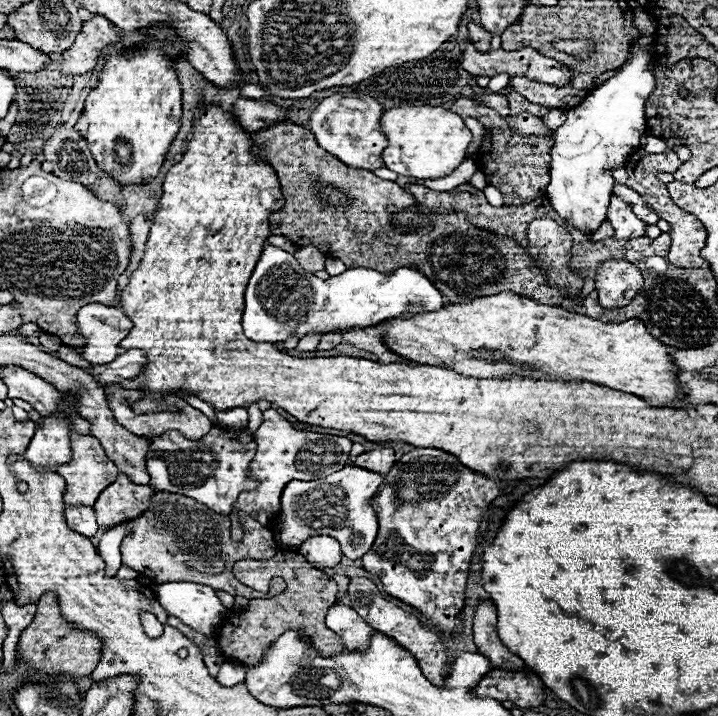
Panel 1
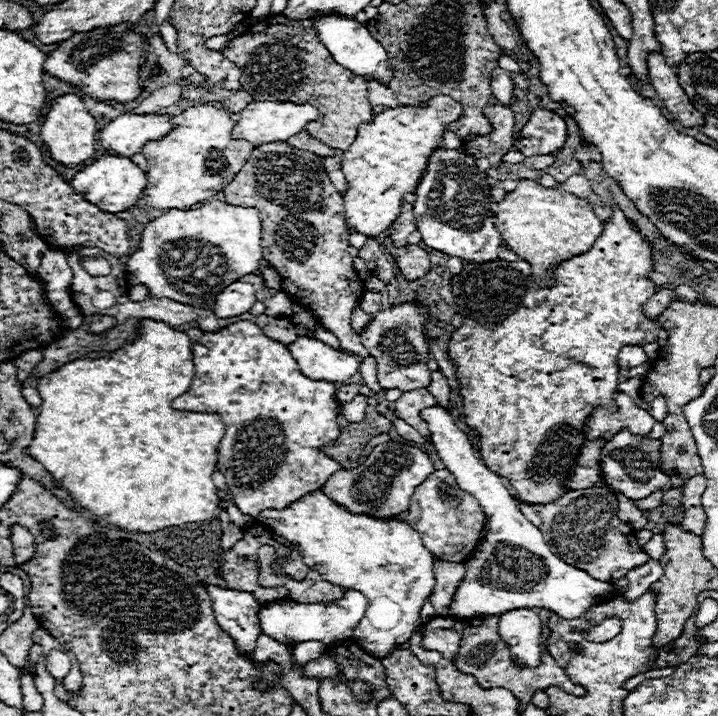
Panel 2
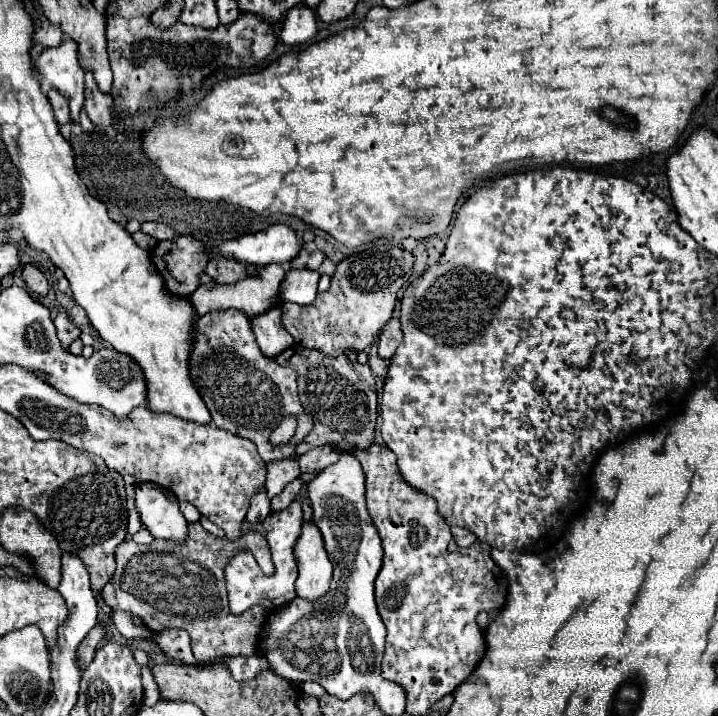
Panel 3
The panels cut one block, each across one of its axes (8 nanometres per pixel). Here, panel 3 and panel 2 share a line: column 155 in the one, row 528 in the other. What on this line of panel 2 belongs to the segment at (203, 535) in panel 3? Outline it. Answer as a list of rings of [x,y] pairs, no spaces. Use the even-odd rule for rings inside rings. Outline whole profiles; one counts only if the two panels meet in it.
[[[584,488],[570,490],[560,500],[536,506],[542,518],[542,534],[552,550],[568,564],[588,572],[592,578],[606,582],[622,578],[630,568],[640,566],[648,560],[648,554],[636,546],[634,530],[624,524],[614,512],[618,506],[612,490],[606,488]]]

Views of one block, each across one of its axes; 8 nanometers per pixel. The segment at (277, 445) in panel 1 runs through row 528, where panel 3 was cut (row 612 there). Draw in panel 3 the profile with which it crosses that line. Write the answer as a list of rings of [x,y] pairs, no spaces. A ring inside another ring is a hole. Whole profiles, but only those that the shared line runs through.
[[[294,500],[288,508],[284,508],[280,512],[270,512],[268,518],[264,520],[266,540],[270,544],[272,560],[276,566],[276,572],[272,576],[266,576],[258,568],[258,564],[250,552],[244,550],[244,552],[234,554],[234,558],[228,562],[228,568],[226,568],[226,590],[228,590],[228,602],[230,602],[232,614],[242,614],[244,610],[248,610],[254,604],[264,606],[268,610],[276,610],[276,608],[288,604],[296,596],[294,582],[298,578],[298,568],[296,568],[296,558],[294,558],[294,546],[300,538],[302,524],[304,524],[302,506],[298,500]]]

